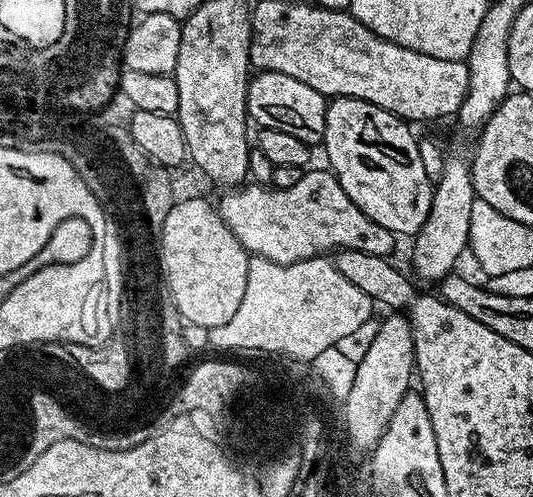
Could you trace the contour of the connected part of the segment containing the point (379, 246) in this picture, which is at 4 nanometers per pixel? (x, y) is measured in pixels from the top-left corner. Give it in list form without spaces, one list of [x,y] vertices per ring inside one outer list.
[[[321,168],[305,171],[289,188],[264,187],[248,182],[239,190],[225,191],[228,193],[218,203],[218,211],[226,226],[230,226],[234,238],[242,242],[249,254],[275,264],[293,264],[341,249],[378,256],[390,253],[394,233],[378,226],[378,222],[354,206],[334,173]]]

